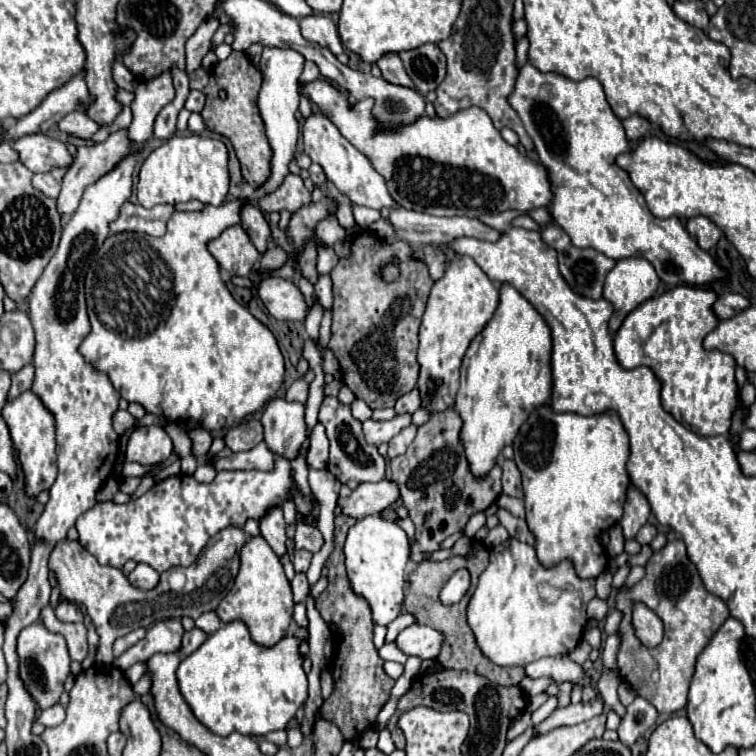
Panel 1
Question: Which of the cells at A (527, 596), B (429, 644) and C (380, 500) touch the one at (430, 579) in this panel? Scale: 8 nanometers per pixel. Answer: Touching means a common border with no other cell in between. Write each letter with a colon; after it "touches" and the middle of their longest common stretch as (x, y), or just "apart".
A: touches (485, 654)
B: touches (441, 632)
C: apart

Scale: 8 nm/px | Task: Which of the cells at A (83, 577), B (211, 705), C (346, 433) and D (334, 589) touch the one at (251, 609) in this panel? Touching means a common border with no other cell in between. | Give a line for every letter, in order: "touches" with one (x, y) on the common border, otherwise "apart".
A: touches (235, 575)
B: touches (251, 635)
C: apart
D: apart

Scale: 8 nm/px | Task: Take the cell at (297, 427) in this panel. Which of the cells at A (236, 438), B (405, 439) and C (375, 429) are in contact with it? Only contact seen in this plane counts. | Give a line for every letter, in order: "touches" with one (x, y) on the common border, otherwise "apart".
A: touches (262, 429)
B: apart
C: apart

